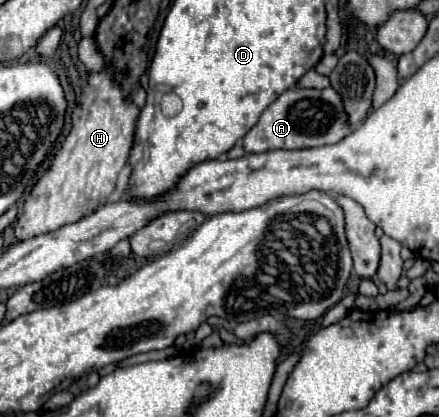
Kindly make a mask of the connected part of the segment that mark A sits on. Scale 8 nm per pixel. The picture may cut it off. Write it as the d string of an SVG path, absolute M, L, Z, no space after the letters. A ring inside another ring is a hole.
M288 89L278 97L270 107L264 109L258 125L250 129L244 137L246 153L266 153L272 149L304 149L304 147L320 147L342 141L352 133L352 125L346 117L346 109L342 105L342 97L328 89Z

